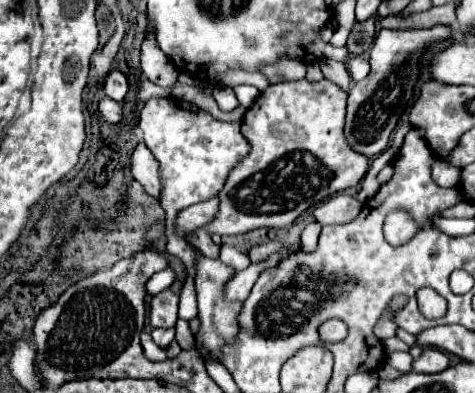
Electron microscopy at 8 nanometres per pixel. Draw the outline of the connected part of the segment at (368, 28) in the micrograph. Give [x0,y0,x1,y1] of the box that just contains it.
[349,17,375,55]

